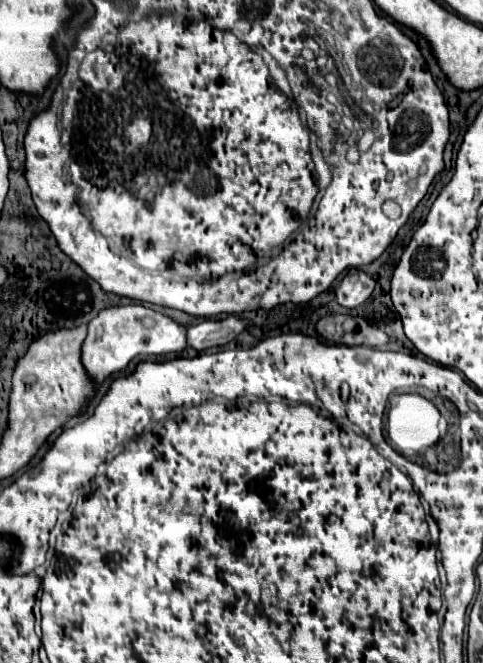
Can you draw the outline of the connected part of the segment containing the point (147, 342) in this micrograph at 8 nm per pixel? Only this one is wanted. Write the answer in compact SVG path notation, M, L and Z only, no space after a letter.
M131 304L131 306L111 306L101 310L89 322L89 334L83 342L83 364L87 364L87 372L101 384L109 374L123 370L131 358L139 354L167 354L181 352L187 348L187 328L155 312L151 308Z

